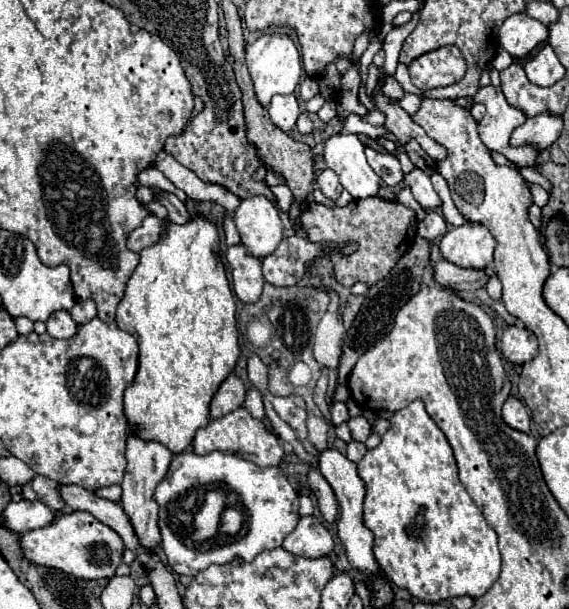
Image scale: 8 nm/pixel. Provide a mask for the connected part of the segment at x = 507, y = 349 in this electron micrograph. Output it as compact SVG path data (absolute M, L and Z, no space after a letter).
M511 325L501 337L501 353L515 365L527 363L537 353L537 337L527 327Z

